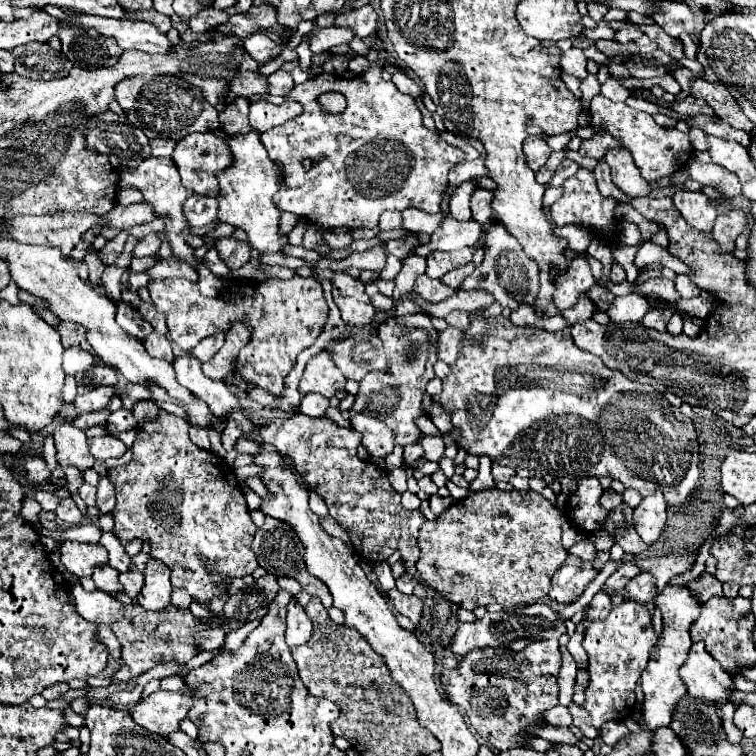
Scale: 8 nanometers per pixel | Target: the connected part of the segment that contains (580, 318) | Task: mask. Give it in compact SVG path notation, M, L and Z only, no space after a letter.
M582 295L580 301L578 301L578 305L572 307L572 317L566 317L566 319L568 319L570 323L584 323L586 319L590 319L590 317L594 315L594 311L596 311L594 303L588 301L586 295Z

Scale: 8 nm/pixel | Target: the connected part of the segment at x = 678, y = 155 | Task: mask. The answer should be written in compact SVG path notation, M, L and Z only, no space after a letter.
M596 95L590 103L590 113L592 113L590 127L596 133L606 131L614 139L618 139L632 153L634 163L640 167L642 177L649 183L678 171L680 165L686 165L686 161L692 155L688 133L682 133L678 129L664 129L652 119L652 115L636 111L626 103L614 103L604 95Z

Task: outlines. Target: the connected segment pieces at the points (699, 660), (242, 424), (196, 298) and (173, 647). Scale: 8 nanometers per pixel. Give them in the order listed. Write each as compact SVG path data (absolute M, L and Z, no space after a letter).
M702 641L692 643L686 663L680 667L680 677L692 697L710 705L728 703L728 691L734 689L732 677L722 671L722 665L712 659Z
M176 357L174 359L174 369L176 369L176 379L182 387L186 387L194 397L202 399L214 417L226 419L232 417L236 425L244 431L244 435L252 435L256 431L256 425L244 415L238 397L234 397L224 381L210 379L202 373L202 363L194 357Z
M294 275L288 281L264 281L264 283L248 283L248 281L232 281L226 287L226 295L216 297L204 297L198 291L198 285L188 279L170 279L170 281L148 281L150 297L154 299L154 307L166 315L168 321L168 339L174 341L176 347L182 351L188 351L200 343L200 339L214 335L216 331L230 331L234 321L242 321L252 329L250 341L240 349L236 359L236 373L252 385L258 385L262 389L268 389L274 395L280 395L284 391L284 377L290 373L290 369L296 363L296 357L302 349L310 347L316 337L322 333L326 319L328 319L328 305L324 299L322 285L312 277Z
M136 601L132 605L124 605L124 619L110 625L122 645L122 661L124 661L120 671L116 671L116 679L128 681L160 663L170 663L170 661L178 665L188 663L194 655L198 655L198 647L194 647L194 633L222 627L220 621L222 621L222 615L212 617L212 621L208 623L206 619L194 617L190 609L180 609L172 603L162 611L146 611Z

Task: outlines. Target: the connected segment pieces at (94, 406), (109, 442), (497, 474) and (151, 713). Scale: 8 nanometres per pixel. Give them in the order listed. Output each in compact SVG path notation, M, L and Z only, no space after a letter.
M102 385L102 387L96 387L84 395L78 395L74 399L74 405L78 407L80 413L84 411L100 411L104 407L108 407L108 403L112 401L112 397L116 395L116 387L108 387L108 385Z
M102 435L88 439L88 449L98 461L106 461L110 457L122 457L126 453L126 445L114 435Z
M492 463L492 477L494 477L494 481L508 483L514 477L514 469L512 467L502 467L500 463Z
M186 687L186 691L156 691L144 701L140 701L130 713L132 719L146 727L150 733L158 733L166 737L172 731L178 731L182 719L186 719L190 707L194 705L194 689Z

